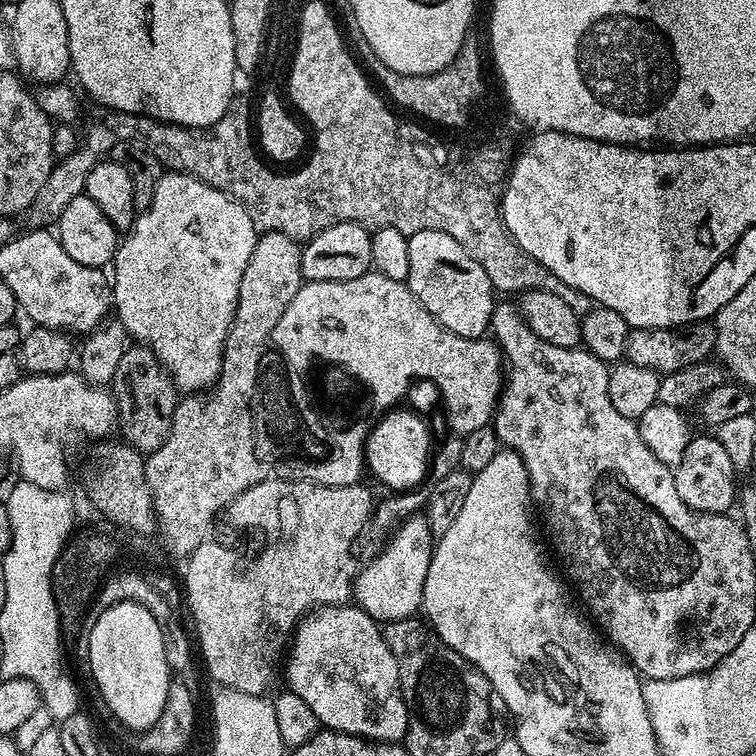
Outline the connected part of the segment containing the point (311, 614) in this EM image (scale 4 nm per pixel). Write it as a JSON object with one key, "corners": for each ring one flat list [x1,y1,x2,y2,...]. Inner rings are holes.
{"corners":[[320,606,315,610,309,611,295,625,294,631,291,633,292,649,288,652,288,684,287,687,294,693,298,694,298,698,302,698,302,702,306,702,306,706,310,706,310,710,314,710,317,721,325,729,333,732,348,732,351,736,363,736,373,742,400,742,408,735,408,708,404,704,400,694,400,675,398,674,398,662,394,658,394,654,390,650,385,633,380,633,381,625,373,620,369,612,364,611,359,606,351,606,352,608,344,608,345,606]]}

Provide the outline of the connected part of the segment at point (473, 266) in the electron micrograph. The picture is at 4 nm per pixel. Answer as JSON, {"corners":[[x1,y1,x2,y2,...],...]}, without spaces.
{"corners":[[422,230,408,237,410,274,408,288,425,310,446,332,467,340,483,337,489,331,494,307,494,289,486,270,462,245,438,230]]}

